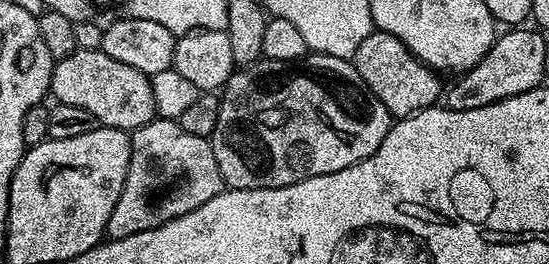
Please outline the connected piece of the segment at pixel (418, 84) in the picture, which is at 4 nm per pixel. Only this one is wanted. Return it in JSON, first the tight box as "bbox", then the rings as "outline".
{"bbox":[350,31,441,118],"outline":[[[379,31],[366,35],[366,39],[362,39],[358,51],[354,51],[350,60],[358,75],[362,75],[362,83],[366,83],[366,87],[370,87],[370,91],[374,91],[378,99],[382,99],[386,111],[391,113],[393,118],[411,117],[424,109],[433,108],[439,102],[436,101],[439,97],[441,100],[441,74],[423,65],[408,50],[406,43],[394,39],[394,35]]]}

